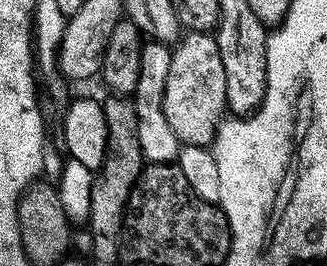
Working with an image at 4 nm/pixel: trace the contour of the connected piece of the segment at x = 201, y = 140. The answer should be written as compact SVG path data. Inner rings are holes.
M205 31L183 34L173 48L162 95L163 116L178 138L188 147L209 148L227 114L224 61L220 61L218 40Z

